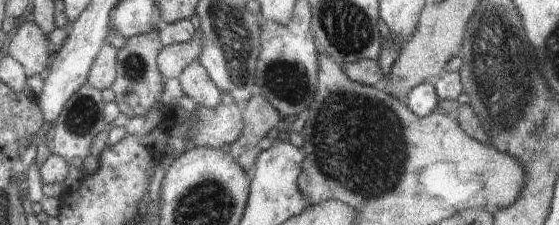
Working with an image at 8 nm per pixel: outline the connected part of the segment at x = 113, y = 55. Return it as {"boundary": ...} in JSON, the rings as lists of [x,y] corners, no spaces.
{"boundary":[[[105,43],[102,46],[89,71],[87,79],[89,86],[100,91],[111,89],[116,77],[117,55],[117,50],[109,44]]]}

